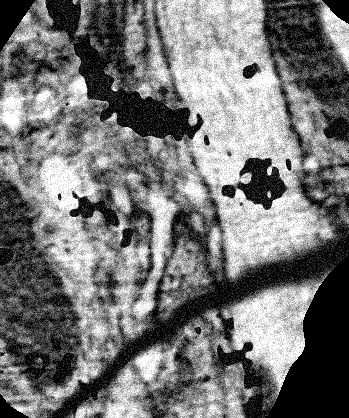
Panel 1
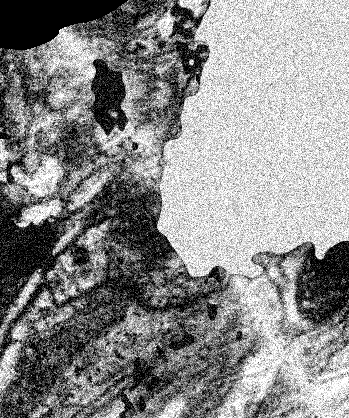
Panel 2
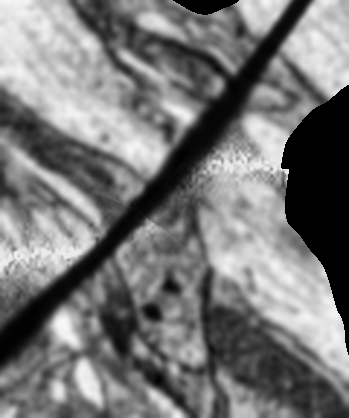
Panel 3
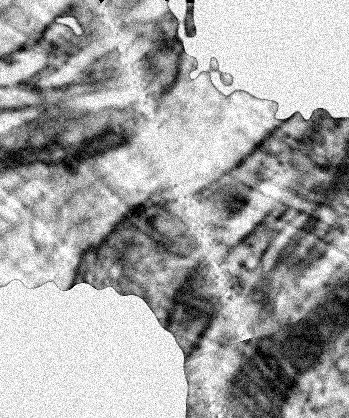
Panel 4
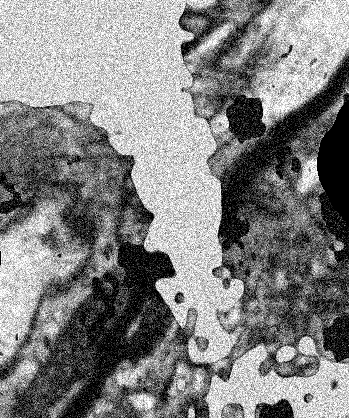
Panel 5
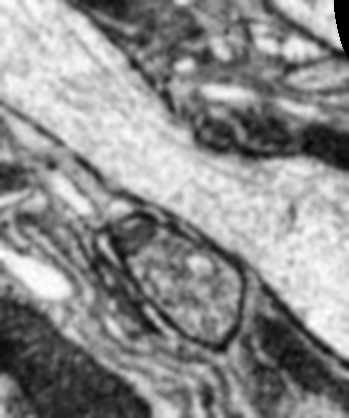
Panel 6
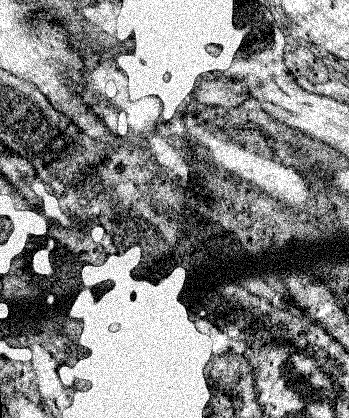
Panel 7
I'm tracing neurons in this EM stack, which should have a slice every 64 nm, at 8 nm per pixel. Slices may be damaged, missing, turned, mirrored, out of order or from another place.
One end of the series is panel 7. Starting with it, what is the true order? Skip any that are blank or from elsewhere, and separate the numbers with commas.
7, 2, 5, 3, 4, 6, 1

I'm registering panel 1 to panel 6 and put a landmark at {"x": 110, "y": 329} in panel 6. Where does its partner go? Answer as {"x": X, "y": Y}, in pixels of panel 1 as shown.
{"x": 99, "y": 273}

